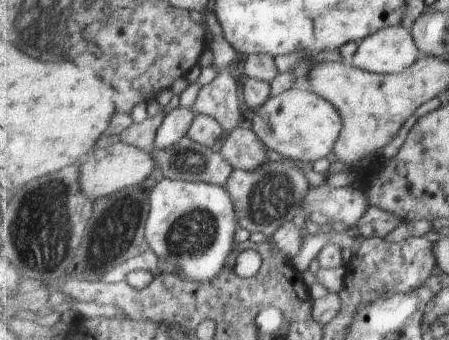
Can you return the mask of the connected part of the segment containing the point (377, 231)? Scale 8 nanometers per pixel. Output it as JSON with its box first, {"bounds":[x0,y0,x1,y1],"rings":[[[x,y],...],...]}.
{"bounds":[356,206,405,238],"rings":[[[369,206],[366,212],[360,217],[356,231],[368,238],[384,238],[392,232],[405,219],[397,214],[390,214],[377,206]]]}

